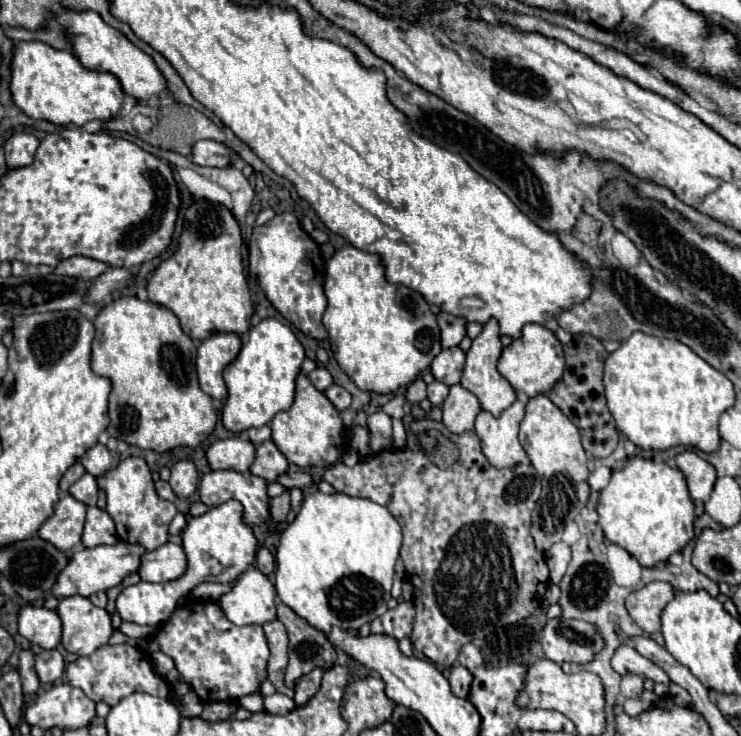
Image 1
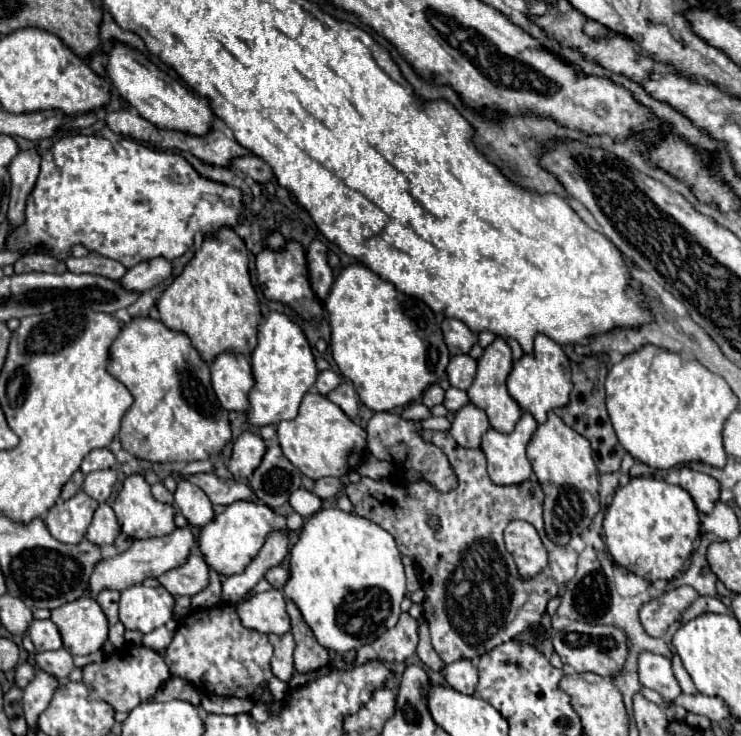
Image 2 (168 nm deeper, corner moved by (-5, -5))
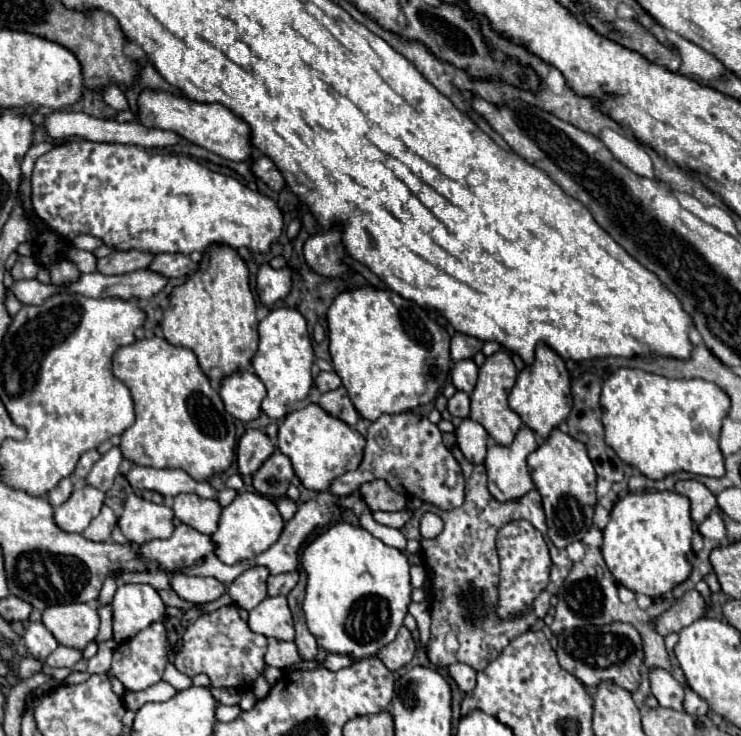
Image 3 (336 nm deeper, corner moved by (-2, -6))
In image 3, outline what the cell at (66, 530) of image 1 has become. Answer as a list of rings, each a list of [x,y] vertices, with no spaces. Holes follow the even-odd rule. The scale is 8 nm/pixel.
[[[82,487],[74,489],[70,499],[54,509],[56,525],[68,533],[82,533],[90,521],[100,513],[104,503],[104,493],[96,487]]]

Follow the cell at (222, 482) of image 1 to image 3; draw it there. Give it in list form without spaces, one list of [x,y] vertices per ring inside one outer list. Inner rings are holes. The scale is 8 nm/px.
[[[134,465],[126,473],[126,479],[132,485],[132,489],[156,491],[166,499],[172,499],[180,493],[194,493],[202,499],[214,499],[216,497],[210,483],[194,481],[182,469],[152,469],[152,467]]]

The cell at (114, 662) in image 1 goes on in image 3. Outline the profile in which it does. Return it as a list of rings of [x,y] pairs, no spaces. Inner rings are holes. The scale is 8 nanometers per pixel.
[[[164,621],[152,623],[148,629],[140,631],[136,637],[124,641],[116,651],[114,651],[114,659],[112,659],[112,669],[110,675],[118,677],[124,685],[126,691],[142,691],[148,689],[150,685],[158,683],[162,679],[162,673],[166,669],[168,663],[168,631],[172,627],[168,627]]]

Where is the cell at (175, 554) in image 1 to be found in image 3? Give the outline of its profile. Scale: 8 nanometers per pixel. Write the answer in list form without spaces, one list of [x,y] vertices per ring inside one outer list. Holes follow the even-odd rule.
[[[172,575],[172,589],[180,599],[202,605],[216,601],[226,593],[226,585],[214,577],[188,577],[188,575]]]

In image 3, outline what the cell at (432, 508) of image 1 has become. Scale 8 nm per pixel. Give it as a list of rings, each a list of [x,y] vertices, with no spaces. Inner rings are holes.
[[[444,433],[444,445],[450,449],[450,453],[456,457],[456,461],[460,463],[462,471],[466,473],[466,501],[462,507],[458,509],[452,509],[452,511],[440,511],[438,507],[434,505],[428,505],[424,503],[418,511],[414,511],[414,517],[402,527],[402,535],[406,539],[418,539],[420,545],[422,545],[422,553],[424,553],[424,559],[426,559],[426,565],[432,569],[432,625],[430,625],[430,641],[426,645],[426,655],[430,659],[432,665],[438,665],[438,667],[446,667],[446,665],[452,665],[456,661],[462,661],[462,663],[468,663],[472,665],[476,671],[482,671],[482,667],[486,667],[486,663],[494,661],[502,649],[506,647],[506,643],[510,643],[516,635],[522,635],[524,631],[528,631],[536,619],[544,617],[546,615],[546,609],[550,607],[548,599],[558,591],[558,587],[562,585],[562,581],[566,579],[570,567],[572,567],[572,561],[566,557],[566,549],[556,549],[550,539],[546,537],[546,519],[544,519],[544,511],[542,511],[542,503],[540,503],[540,495],[536,489],[532,489],[530,493],[526,493],[524,497],[516,499],[516,501],[508,501],[508,503],[498,503],[488,487],[486,487],[486,469],[484,465],[474,465],[470,461],[466,461],[466,457],[462,455],[462,451],[458,449],[458,443],[456,443],[456,435],[454,433]],[[422,511],[432,511],[436,515],[440,515],[440,519],[444,521],[444,529],[438,537],[434,539],[422,539],[420,535],[420,519],[422,519]],[[516,519],[526,519],[530,521],[540,533],[544,533],[546,537],[546,543],[548,543],[548,549],[550,549],[550,557],[552,557],[552,571],[550,571],[550,585],[546,587],[546,591],[540,595],[538,603],[534,603],[530,607],[530,611],[526,611],[524,619],[520,619],[520,625],[512,625],[510,621],[500,621],[496,615],[494,615],[494,607],[498,603],[498,575],[500,575],[500,567],[498,567],[498,555],[496,555],[496,533],[500,527],[504,527],[506,523],[510,521],[516,521]],[[448,633],[454,633],[458,643],[460,643],[460,649],[456,653],[450,653],[446,651],[446,635]]]

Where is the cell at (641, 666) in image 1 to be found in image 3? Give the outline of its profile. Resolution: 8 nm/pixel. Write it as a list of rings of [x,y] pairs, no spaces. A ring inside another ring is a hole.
[[[664,669],[650,671],[650,685],[652,685],[652,695],[658,699],[660,707],[682,711],[684,685],[678,683],[672,673]]]

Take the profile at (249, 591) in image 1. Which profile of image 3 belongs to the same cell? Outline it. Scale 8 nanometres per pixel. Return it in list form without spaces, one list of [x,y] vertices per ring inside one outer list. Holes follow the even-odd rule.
[[[266,597],[250,611],[248,625],[254,633],[282,641],[294,641],[294,621],[286,597]]]

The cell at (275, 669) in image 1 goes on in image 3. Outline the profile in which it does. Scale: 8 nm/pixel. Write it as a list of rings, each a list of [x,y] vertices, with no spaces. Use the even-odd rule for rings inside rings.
[[[270,637],[268,639],[268,651],[266,651],[264,661],[266,661],[266,665],[278,667],[278,669],[292,667],[294,663],[300,661],[296,643],[294,641],[280,641],[280,639]]]

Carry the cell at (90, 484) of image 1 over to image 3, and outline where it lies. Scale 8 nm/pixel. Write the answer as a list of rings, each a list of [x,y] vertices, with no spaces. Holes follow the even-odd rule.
[[[112,447],[108,453],[104,453],[100,457],[100,461],[92,467],[90,475],[86,477],[88,485],[100,489],[100,491],[108,491],[114,483],[114,477],[118,475],[118,467],[120,467],[120,461],[122,461],[122,453],[120,453],[120,447]]]

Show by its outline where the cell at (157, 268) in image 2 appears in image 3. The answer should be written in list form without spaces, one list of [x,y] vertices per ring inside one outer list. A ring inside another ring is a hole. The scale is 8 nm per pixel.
[[[158,253],[150,269],[164,273],[166,277],[186,277],[196,269],[196,265],[184,253]]]

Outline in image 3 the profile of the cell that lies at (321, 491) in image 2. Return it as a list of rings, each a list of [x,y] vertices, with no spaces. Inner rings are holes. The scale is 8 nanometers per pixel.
[[[398,413],[382,415],[368,427],[364,459],[356,471],[348,471],[332,481],[330,491],[334,495],[350,495],[360,489],[362,483],[374,479],[386,479],[400,495],[414,495],[434,507],[454,509],[464,503],[464,475],[454,455],[444,447],[438,425],[430,423],[426,415]]]

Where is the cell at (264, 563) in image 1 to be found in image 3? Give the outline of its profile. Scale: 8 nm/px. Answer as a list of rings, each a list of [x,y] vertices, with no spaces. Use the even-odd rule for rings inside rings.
[[[282,573],[282,575],[270,575],[268,577],[268,595],[288,595],[292,587],[298,583],[298,573]]]

